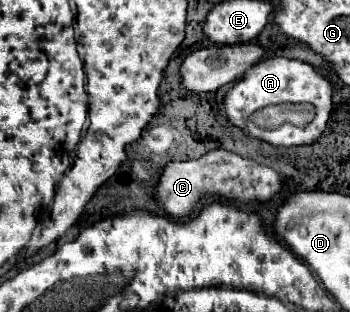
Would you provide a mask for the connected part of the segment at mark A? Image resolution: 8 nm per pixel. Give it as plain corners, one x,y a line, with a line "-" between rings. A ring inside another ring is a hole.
268,58
262,60
260,64
248,68
244,76
224,94
224,108
226,108
226,118
230,124
238,126
244,130
244,134
264,140
274,148
288,148
288,146
306,146
314,144
320,134
326,128
328,114
332,112
332,84
322,78
310,64
300,62
300,60
288,60
288,58
-
282,102
308,102
316,108
314,120
304,126
304,128
280,128
280,130
262,130
250,122
250,116
268,104
282,104
-
248,130
248,132
246,132

